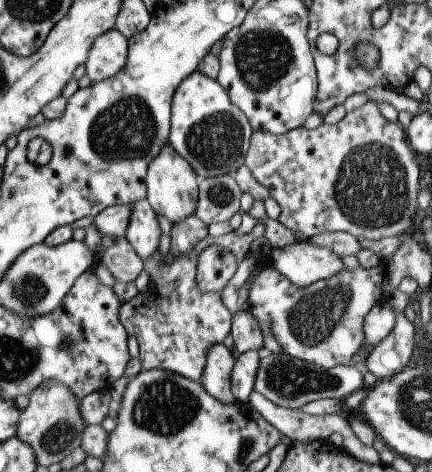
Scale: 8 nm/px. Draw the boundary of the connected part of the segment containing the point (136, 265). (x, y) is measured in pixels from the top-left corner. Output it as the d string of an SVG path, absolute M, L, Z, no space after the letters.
M124 236L114 239L115 244L107 249L103 248L97 260L109 270L116 282L133 282L144 270L142 258L137 256Z

